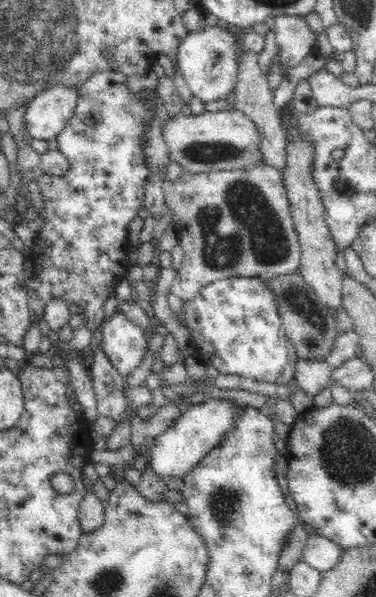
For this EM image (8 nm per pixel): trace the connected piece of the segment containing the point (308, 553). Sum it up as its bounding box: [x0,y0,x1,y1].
[301,533,344,572]

